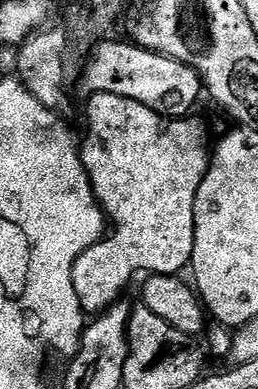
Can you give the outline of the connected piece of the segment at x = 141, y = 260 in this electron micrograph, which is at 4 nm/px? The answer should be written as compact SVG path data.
M96 93L87 98L86 103L86 140L83 138L80 143L80 154L82 163L94 186L94 195L98 198L98 205L108 216L112 224L112 230L101 241L93 243L86 252L76 261L72 269L72 285L76 288L76 297L80 300L83 316L93 317L107 311L111 305L123 298L122 290L133 281L134 275L146 271L147 276L152 275L176 275L181 276L182 270L190 267L190 258L194 252L194 202L196 193L204 181L204 177L210 168L210 156L212 154L212 138L210 131L195 117L184 119L168 119L165 115L148 109L148 105L140 105L140 101L132 101L128 97L120 97L116 93Z

